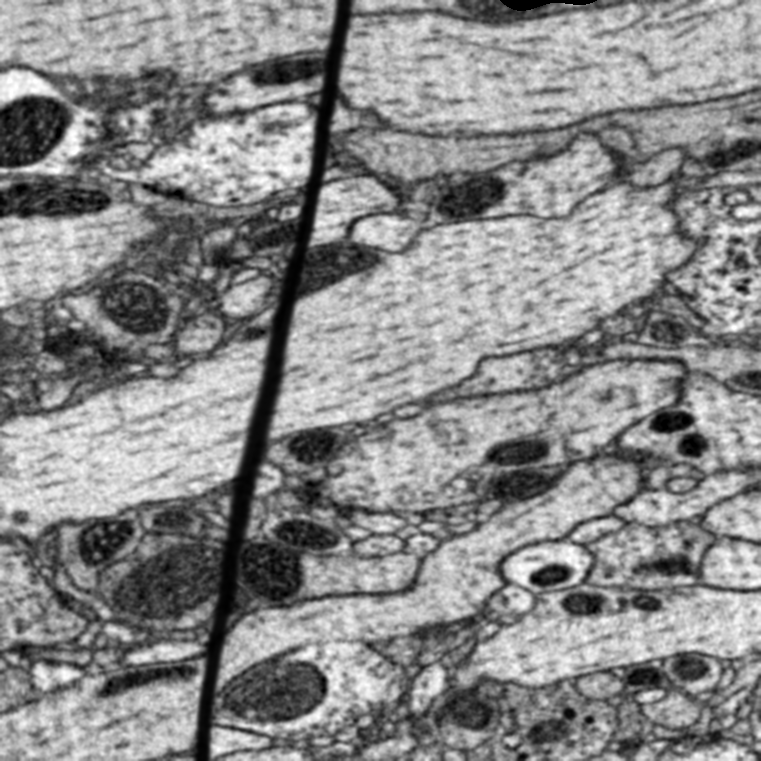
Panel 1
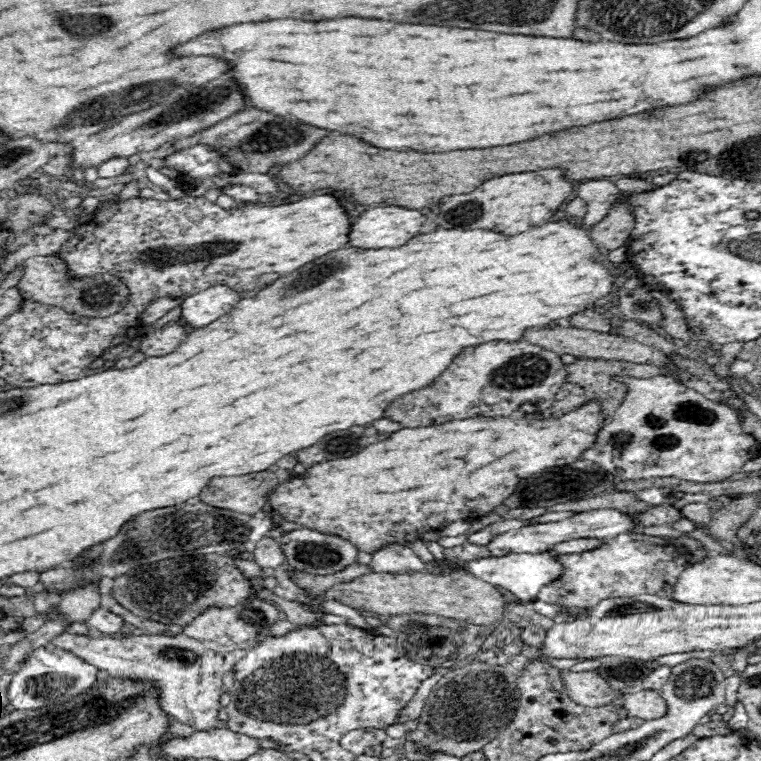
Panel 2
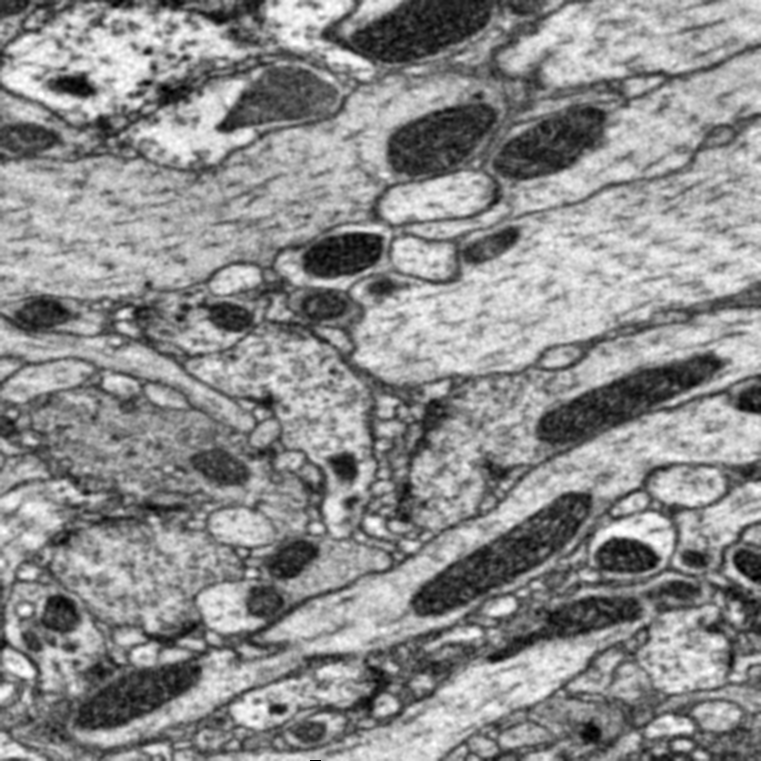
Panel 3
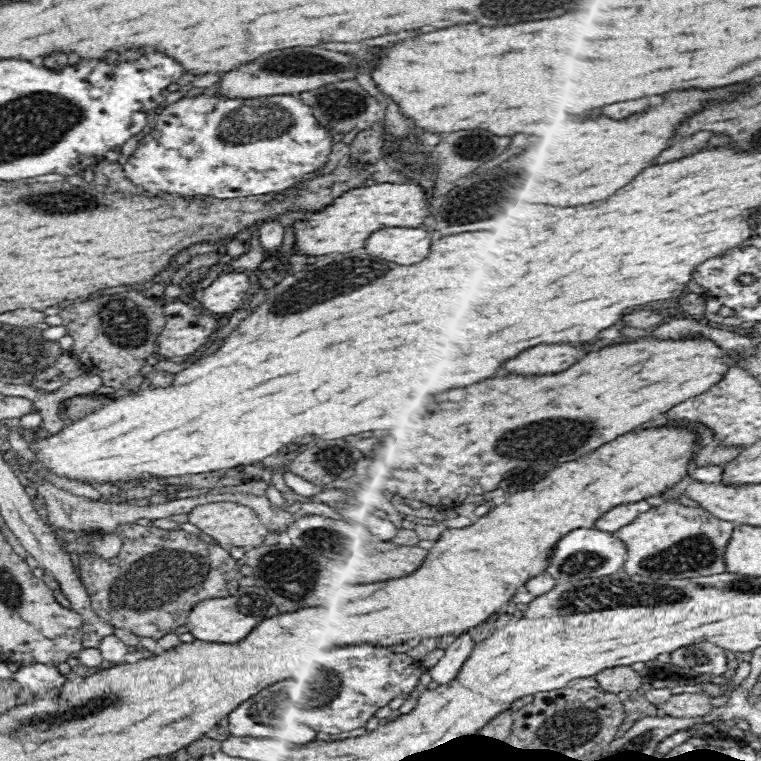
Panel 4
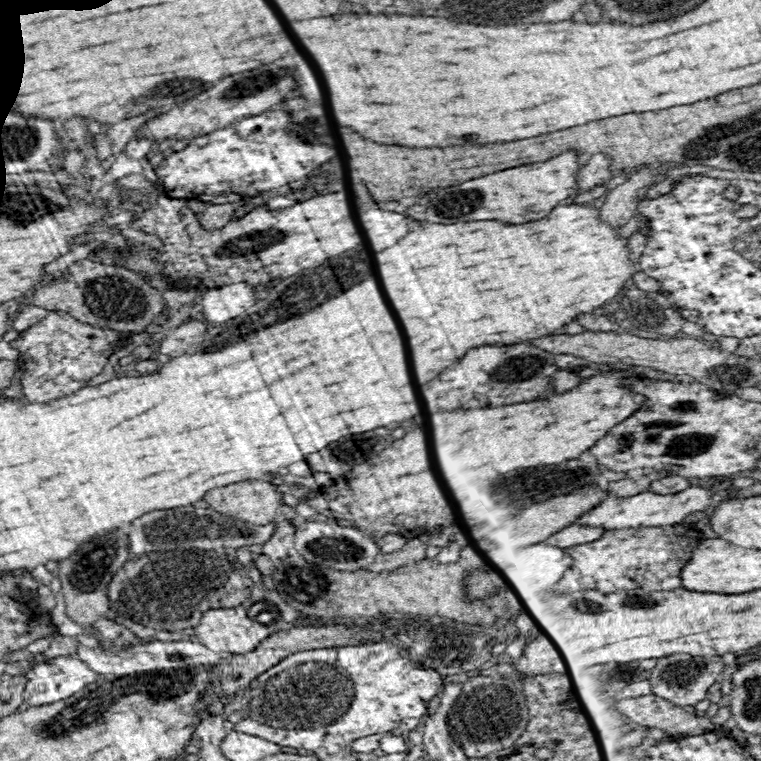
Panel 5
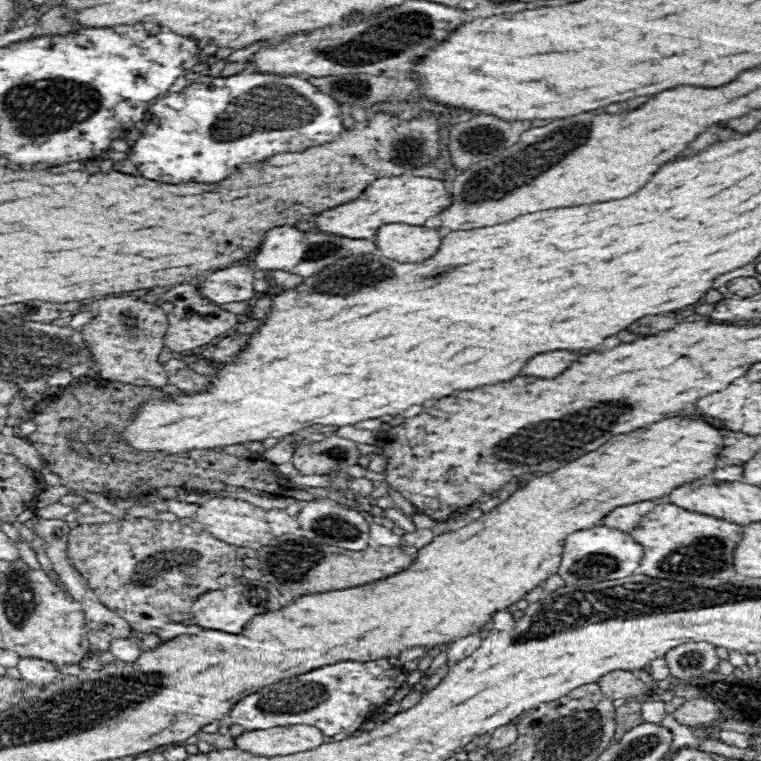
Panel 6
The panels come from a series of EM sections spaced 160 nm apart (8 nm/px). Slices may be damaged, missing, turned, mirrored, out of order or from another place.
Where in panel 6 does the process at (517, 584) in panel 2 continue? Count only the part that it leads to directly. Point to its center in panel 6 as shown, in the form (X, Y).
(600, 555)

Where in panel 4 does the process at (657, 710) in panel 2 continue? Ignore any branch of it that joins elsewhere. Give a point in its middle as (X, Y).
(682, 706)

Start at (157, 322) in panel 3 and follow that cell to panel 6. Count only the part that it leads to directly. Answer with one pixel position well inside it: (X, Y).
(193, 321)

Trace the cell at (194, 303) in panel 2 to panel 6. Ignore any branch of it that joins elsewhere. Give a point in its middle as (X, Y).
(229, 285)

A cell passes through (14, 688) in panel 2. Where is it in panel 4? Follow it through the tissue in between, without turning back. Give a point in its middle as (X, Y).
(40, 678)

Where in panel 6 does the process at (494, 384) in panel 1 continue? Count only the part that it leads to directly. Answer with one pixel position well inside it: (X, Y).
(549, 365)

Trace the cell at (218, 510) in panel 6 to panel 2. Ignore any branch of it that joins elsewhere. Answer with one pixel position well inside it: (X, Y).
(247, 494)

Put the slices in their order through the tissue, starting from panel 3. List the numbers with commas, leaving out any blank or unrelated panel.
3, 6, 4, 1, 5, 2

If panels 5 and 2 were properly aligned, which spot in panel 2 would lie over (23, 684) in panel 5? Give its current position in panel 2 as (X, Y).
(17, 679)

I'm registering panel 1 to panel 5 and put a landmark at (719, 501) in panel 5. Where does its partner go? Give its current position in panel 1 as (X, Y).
(718, 505)

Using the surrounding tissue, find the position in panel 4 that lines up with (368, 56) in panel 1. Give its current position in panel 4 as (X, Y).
(385, 66)

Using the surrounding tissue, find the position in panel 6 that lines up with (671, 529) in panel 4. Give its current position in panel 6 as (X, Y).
(668, 536)

